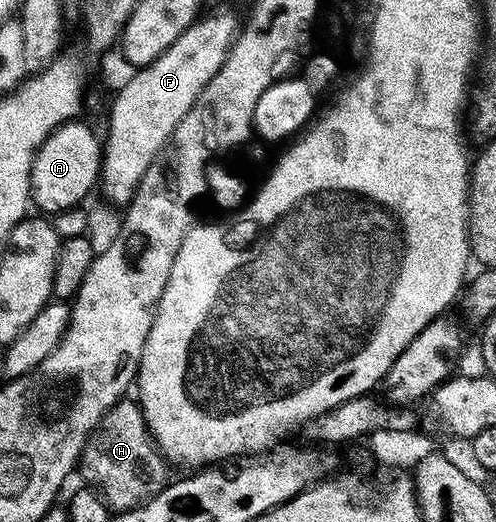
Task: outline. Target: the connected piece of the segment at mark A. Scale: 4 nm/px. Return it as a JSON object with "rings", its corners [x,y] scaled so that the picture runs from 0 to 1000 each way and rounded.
{"rings":[[[145,230],[141,234],[131,234],[127,239],[117,241],[111,249],[103,253],[103,259],[79,280],[79,289],[71,295],[69,307],[63,310],[63,385],[67,389],[69,400],[79,400],[73,404],[85,406],[95,414],[109,414],[123,408],[127,402],[143,402],[161,393],[167,377],[181,368],[183,362],[194,362],[196,351],[204,341],[204,320],[208,316],[208,284],[204,278],[204,264],[190,257],[179,243],[167,236],[167,230]]]}

